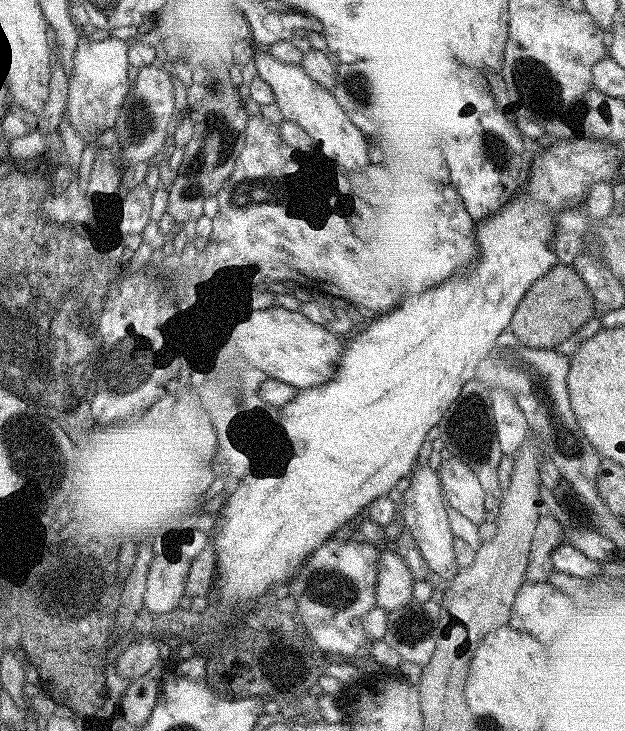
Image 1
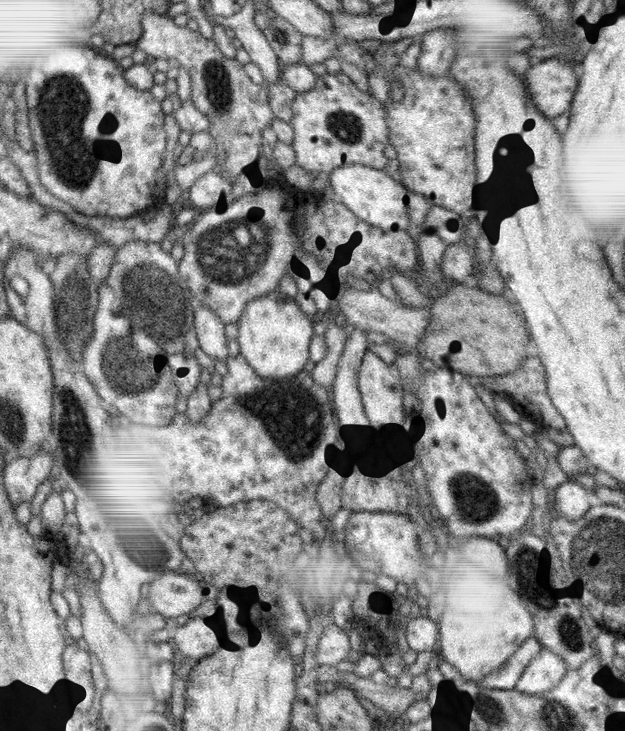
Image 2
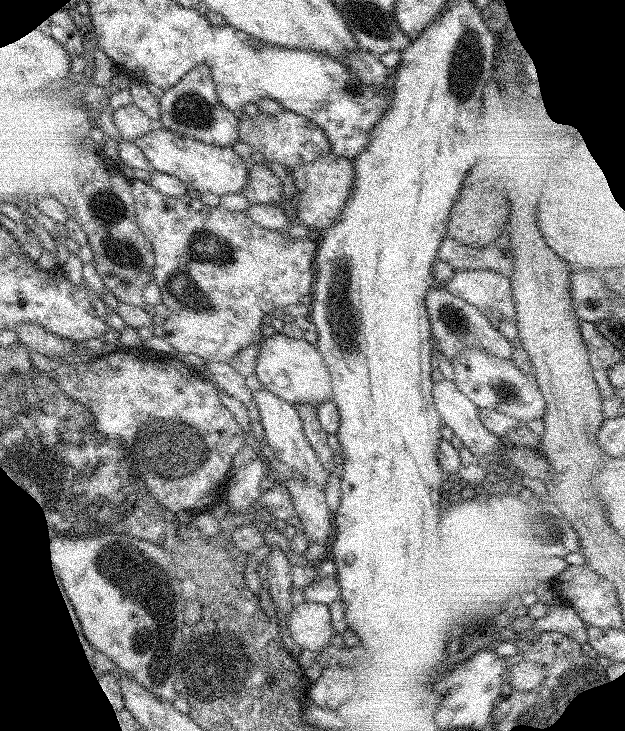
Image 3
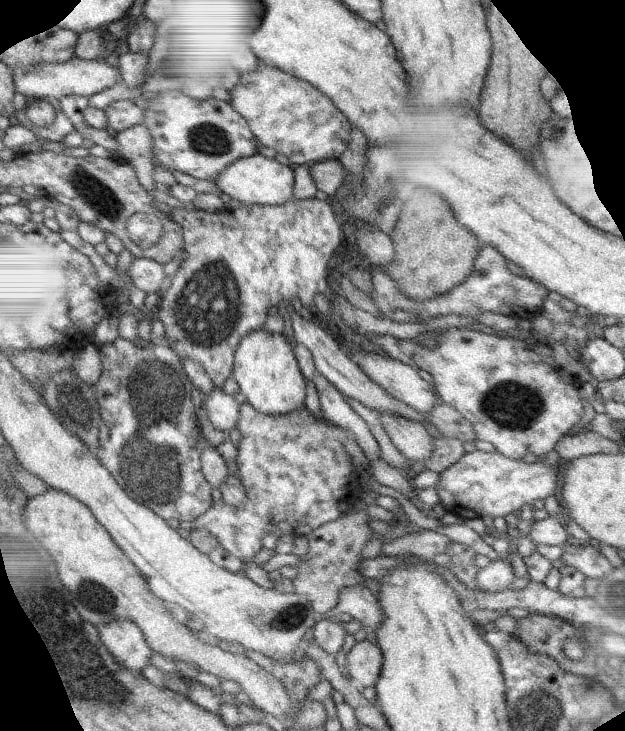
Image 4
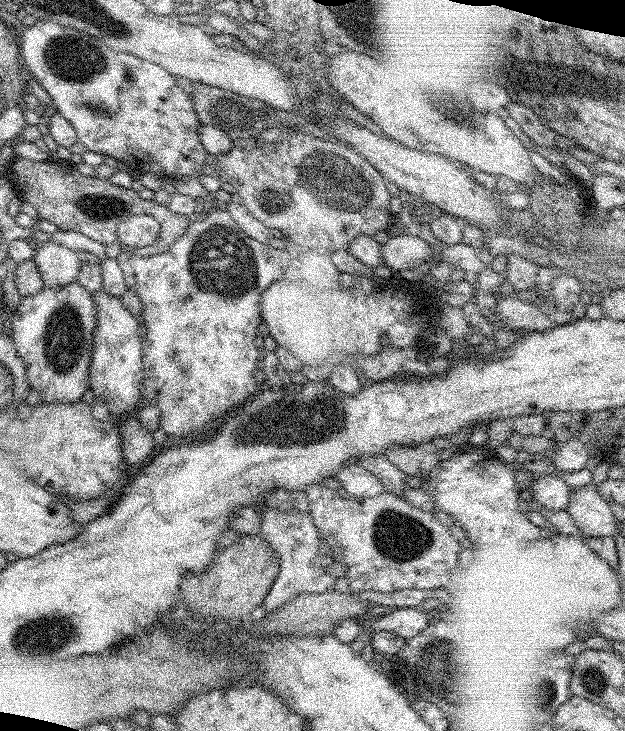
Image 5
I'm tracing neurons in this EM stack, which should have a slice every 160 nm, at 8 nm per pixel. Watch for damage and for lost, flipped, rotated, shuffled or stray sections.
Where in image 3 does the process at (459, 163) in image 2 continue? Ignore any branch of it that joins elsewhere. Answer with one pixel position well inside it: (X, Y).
(288, 138)

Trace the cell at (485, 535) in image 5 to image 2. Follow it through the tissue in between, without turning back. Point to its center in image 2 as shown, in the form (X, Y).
(388, 544)

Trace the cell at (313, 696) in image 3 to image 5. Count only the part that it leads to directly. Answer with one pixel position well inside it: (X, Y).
(617, 305)

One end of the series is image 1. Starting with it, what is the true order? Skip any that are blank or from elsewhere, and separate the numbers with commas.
1, 3, 5, 4, 2

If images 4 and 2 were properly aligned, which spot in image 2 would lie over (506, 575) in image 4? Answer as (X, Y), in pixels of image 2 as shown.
(359, 648)

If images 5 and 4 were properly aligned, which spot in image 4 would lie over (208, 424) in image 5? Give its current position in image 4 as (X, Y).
(322, 244)

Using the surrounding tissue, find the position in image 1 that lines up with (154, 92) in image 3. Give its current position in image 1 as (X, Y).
(323, 52)

